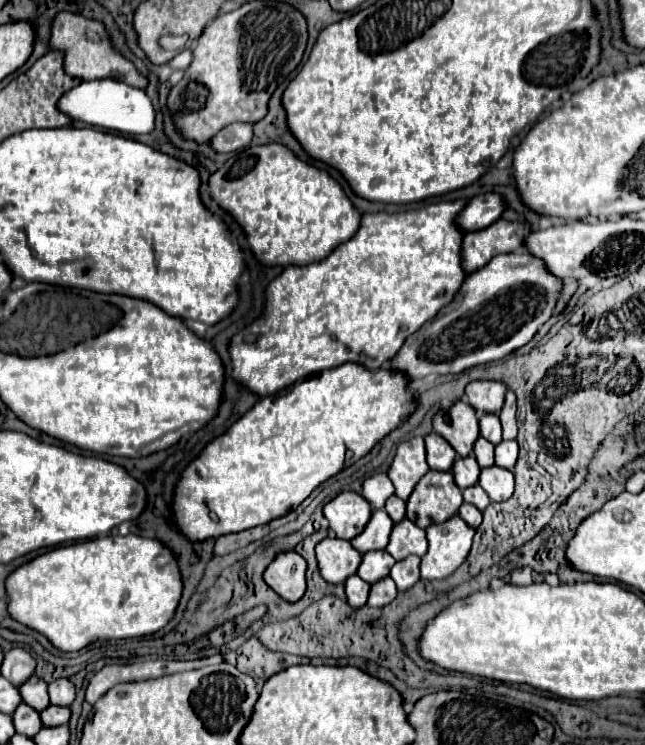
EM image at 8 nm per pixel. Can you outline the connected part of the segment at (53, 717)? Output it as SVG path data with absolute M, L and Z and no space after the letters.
M49 705L47 709L41 711L41 721L43 727L57 727L65 725L71 719L71 709L69 707L59 707L59 705Z

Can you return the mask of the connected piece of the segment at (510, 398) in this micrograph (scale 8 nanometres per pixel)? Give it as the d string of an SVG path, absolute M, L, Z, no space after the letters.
M507 391L505 405L499 413L503 425L503 439L517 439L517 415L515 415L515 395Z

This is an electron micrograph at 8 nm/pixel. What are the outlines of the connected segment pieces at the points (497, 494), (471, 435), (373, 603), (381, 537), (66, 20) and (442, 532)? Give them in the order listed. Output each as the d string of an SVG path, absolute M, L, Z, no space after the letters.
M497 465L481 469L479 485L487 491L489 499L495 501L495 503L501 503L501 501L509 499L513 495L513 491L515 491L513 473L507 471L507 469L501 469Z
M457 401L447 413L439 411L433 419L433 427L435 433L445 437L461 457L473 453L473 443L479 437L479 419L469 403Z
M385 577L381 581L377 581L375 585L371 585L371 593L369 593L369 607L385 607L389 605L393 599L397 597L397 587L393 583L391 577Z
M377 509L377 511L373 511L373 517L371 517L369 525L365 527L365 531L361 535L357 535L357 539L353 539L351 545L361 555L367 551L385 549L389 543L391 529L393 529L393 521L389 519L389 515L383 509Z
M67 11L59 13L53 21L51 47L59 49L59 51L65 51L65 71L73 77L83 79L83 81L111 78L119 79L119 81L129 83L131 87L139 87L139 89L149 85L149 79L145 75L141 75L139 69L115 49L115 45L111 41L111 35L101 21L87 19L83 15L67 13Z
M459 515L447 523L431 525L427 529L429 551L421 557L421 579L447 579L461 567L471 551L475 529L469 529Z

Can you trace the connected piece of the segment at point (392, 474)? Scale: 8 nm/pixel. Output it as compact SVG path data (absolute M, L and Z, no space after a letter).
M413 437L397 447L397 455L389 469L389 479L395 485L395 495L403 501L409 499L413 487L429 471L425 459L425 441L423 437Z

